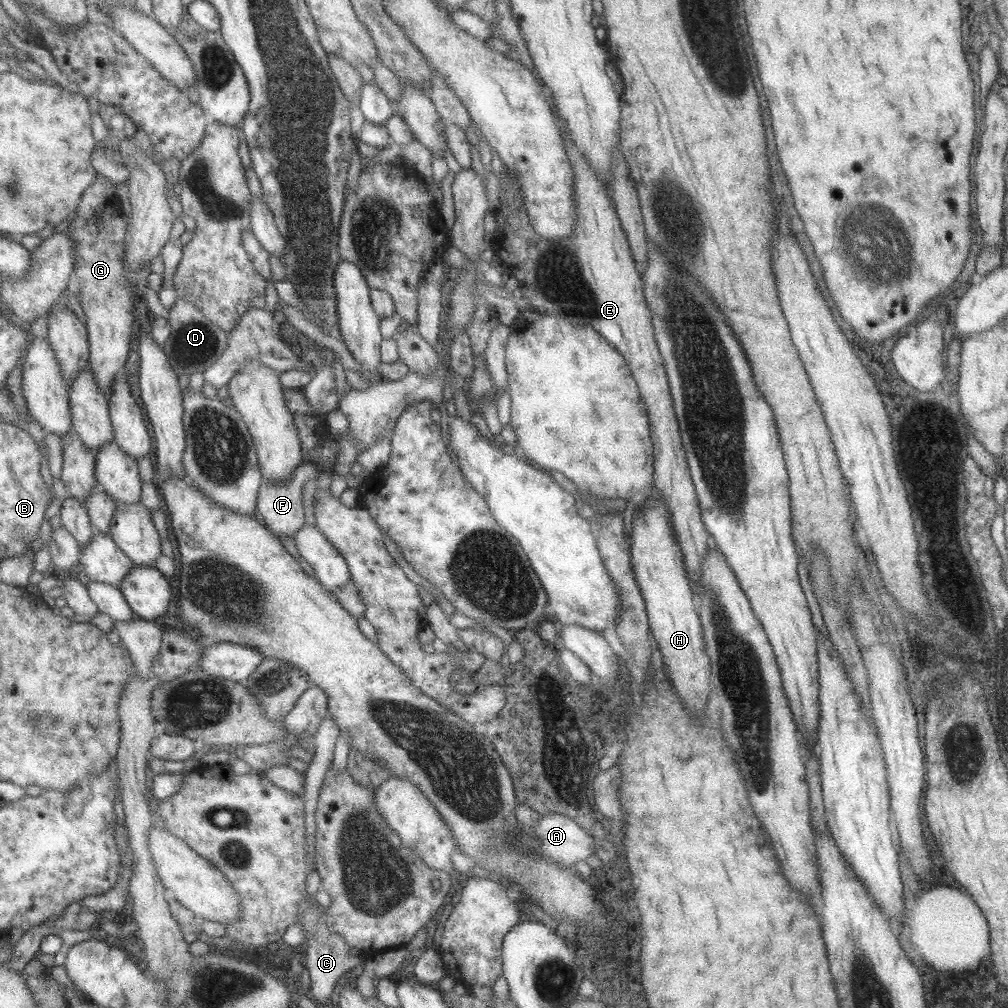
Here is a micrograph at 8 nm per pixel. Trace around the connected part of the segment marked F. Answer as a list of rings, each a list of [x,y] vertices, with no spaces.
[[[303,462],[295,469],[294,476],[290,478],[290,481],[281,481],[280,483],[264,481],[259,495],[258,517],[275,534],[295,537],[296,532],[306,525],[305,485],[310,480],[317,478],[320,470],[321,468],[317,466],[316,462]]]

